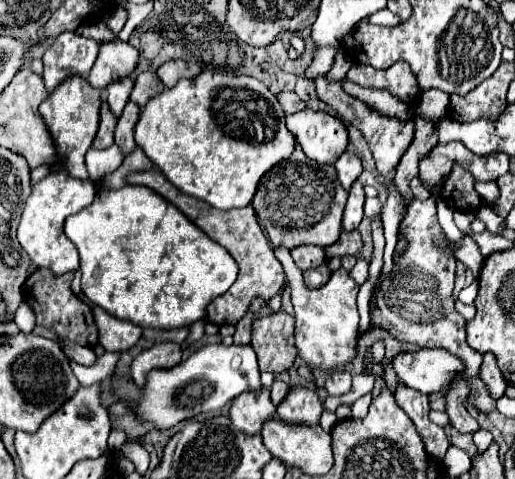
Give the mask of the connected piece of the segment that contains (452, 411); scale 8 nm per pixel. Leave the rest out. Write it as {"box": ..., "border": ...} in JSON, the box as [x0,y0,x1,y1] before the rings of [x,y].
{"box":[445,379,479,433],"border":[[[457,379],[451,389],[445,395],[447,401],[447,415],[451,419],[451,427],[455,427],[459,433],[475,433],[479,431],[479,423],[467,413],[465,401],[467,401],[469,389],[465,379]]]}

